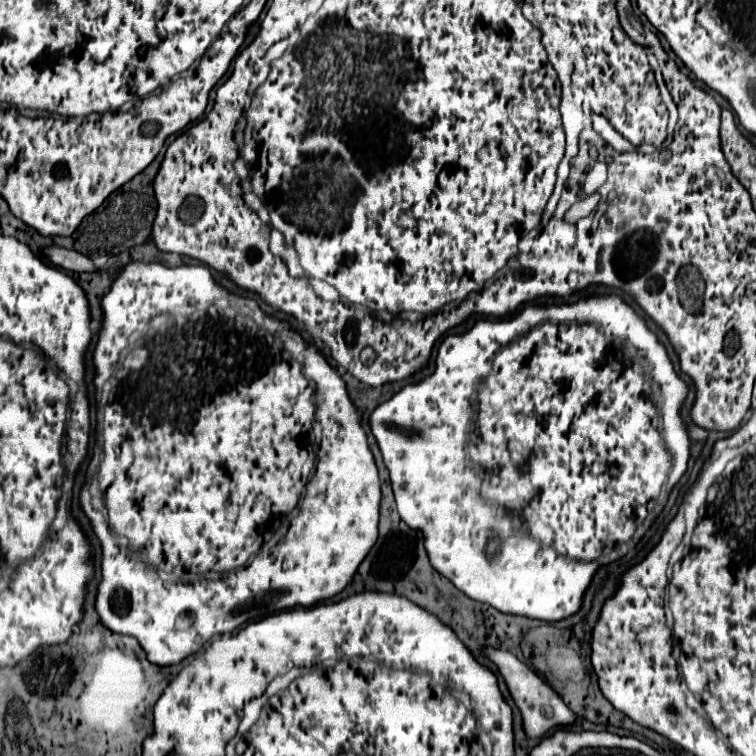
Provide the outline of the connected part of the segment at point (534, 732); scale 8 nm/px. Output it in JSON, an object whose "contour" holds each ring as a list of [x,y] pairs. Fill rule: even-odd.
{"contour":[[[486,648],[486,654],[492,658],[492,662],[500,670],[500,674],[504,676],[504,680],[508,684],[508,690],[510,690],[516,706],[522,712],[524,730],[530,738],[542,738],[550,728],[570,726],[570,724],[576,722],[578,716],[562,702],[562,698],[532,668],[528,668],[524,662],[520,662],[514,654],[504,652],[504,650],[494,650],[494,648]]]}

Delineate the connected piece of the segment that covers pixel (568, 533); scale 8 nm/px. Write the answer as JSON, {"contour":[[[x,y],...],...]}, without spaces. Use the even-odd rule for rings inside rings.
{"contour":[[[614,294],[612,296],[588,296],[588,298],[578,300],[576,304],[542,304],[542,306],[530,304],[508,320],[498,320],[498,322],[478,320],[468,332],[446,336],[438,348],[434,372],[414,384],[406,384],[388,402],[382,402],[376,408],[376,412],[372,412],[372,416],[370,416],[370,428],[378,440],[380,452],[384,454],[384,464],[390,472],[390,482],[392,482],[392,490],[396,496],[398,514],[410,528],[420,530],[424,534],[424,546],[426,546],[430,564],[436,568],[436,572],[440,572],[444,578],[448,578],[468,598],[472,598],[476,602],[484,602],[504,614],[516,614],[516,616],[526,616],[526,618],[544,620],[544,622],[560,622],[560,620],[576,614],[582,608],[584,592],[590,586],[592,576],[596,572],[596,568],[584,568],[584,564],[596,560],[604,550],[614,550],[620,544],[630,542],[632,536],[632,541],[637,544],[653,522],[653,519],[648,518],[648,523],[643,523],[638,527],[640,524],[638,506],[640,508],[648,506],[648,502],[652,498],[658,498],[662,492],[654,509],[658,515],[668,500],[670,494],[668,492],[671,492],[680,478],[684,476],[684,472],[688,468],[688,460],[690,460],[690,436],[686,430],[686,422],[682,418],[682,406],[684,406],[686,396],[688,396],[688,384],[676,374],[672,360],[666,352],[666,346],[648,328],[646,320],[640,314],[636,314],[636,310],[628,302],[624,302],[620,296],[614,296]],[[474,408],[478,410],[476,420],[474,420],[474,424],[468,426]],[[660,416],[662,416],[664,440],[660,436]],[[466,460],[470,460],[474,470],[478,468],[478,472],[480,472],[480,486],[484,486],[484,500],[486,502],[482,500],[480,490],[478,490],[478,472],[468,470]],[[488,502],[504,504],[506,514],[496,516],[498,506],[490,506]],[[520,504],[522,504],[524,512],[526,512],[526,508],[532,508],[532,516],[520,516]]]}

